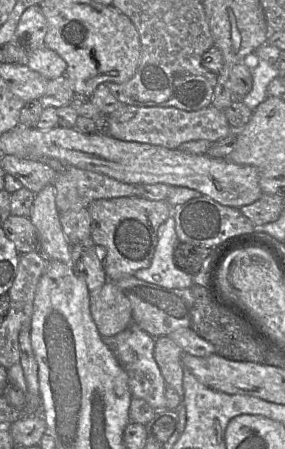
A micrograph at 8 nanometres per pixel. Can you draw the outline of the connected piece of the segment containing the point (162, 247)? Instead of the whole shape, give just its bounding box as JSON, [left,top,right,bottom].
[135,216,193,289]

